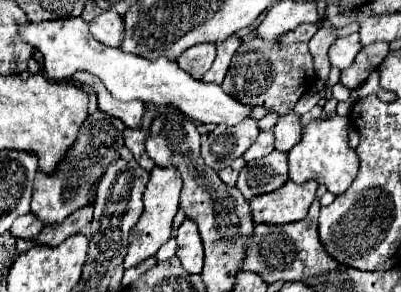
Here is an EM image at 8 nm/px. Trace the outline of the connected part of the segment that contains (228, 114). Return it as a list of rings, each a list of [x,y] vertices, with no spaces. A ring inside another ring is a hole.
[[[81,17],[29,23],[21,27],[21,37],[43,53],[43,75],[51,81],[67,81],[75,71],[87,71],[99,77],[109,93],[121,101],[141,99],[143,103],[173,105],[179,107],[191,121],[203,125],[237,125],[251,117],[251,107],[227,95],[221,85],[193,79],[173,59],[159,57],[155,61],[149,61],[133,53],[119,51],[115,47],[105,47],[103,43],[93,39],[93,35],[89,33],[89,25]]]

